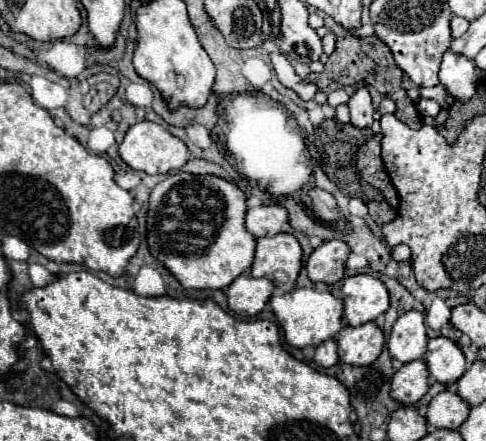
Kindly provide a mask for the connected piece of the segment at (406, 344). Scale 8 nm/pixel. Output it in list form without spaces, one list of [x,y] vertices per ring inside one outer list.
[[[410,310],[402,314],[388,338],[388,350],[392,358],[400,360],[402,364],[424,358],[426,354],[426,324],[424,324],[424,314],[418,310]]]

